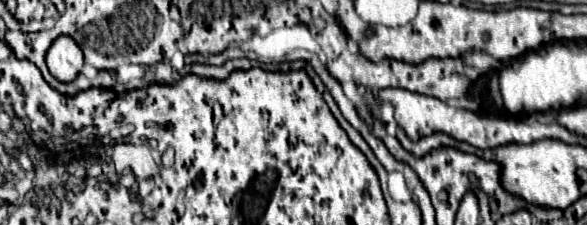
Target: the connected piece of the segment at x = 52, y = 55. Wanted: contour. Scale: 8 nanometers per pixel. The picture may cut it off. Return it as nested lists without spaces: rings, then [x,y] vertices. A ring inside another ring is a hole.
[[[60,36],[50,46],[46,54],[46,64],[48,64],[50,74],[56,80],[72,82],[84,66],[84,56],[78,44],[70,36]]]

